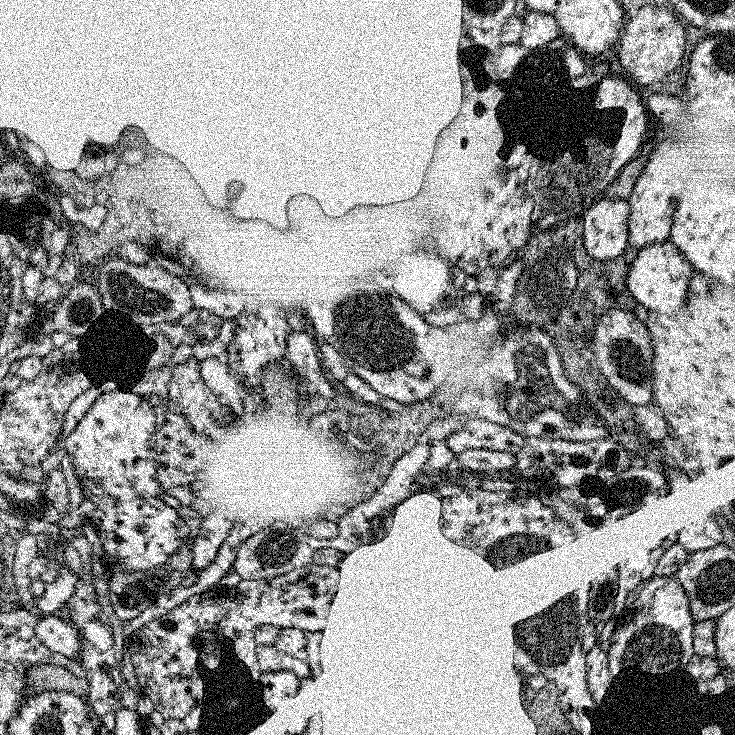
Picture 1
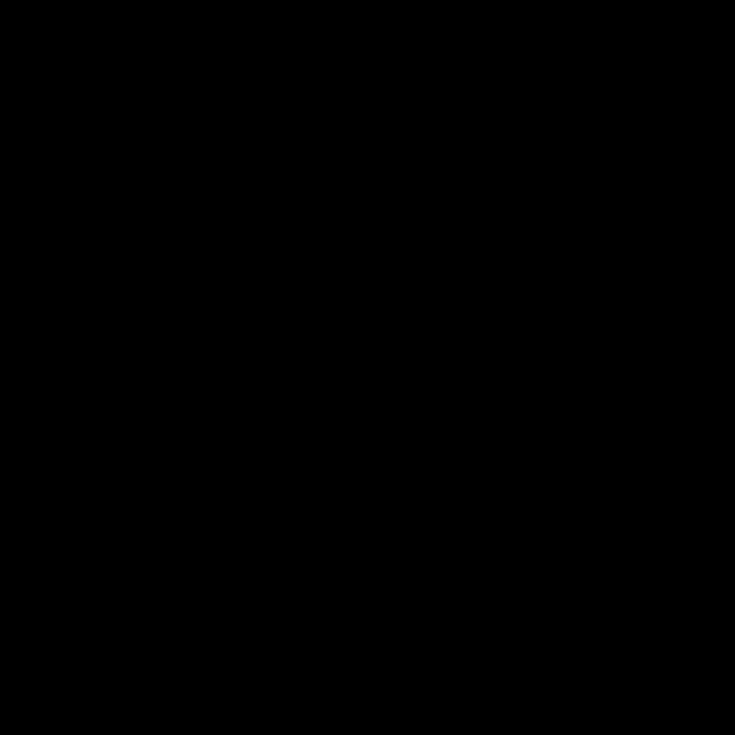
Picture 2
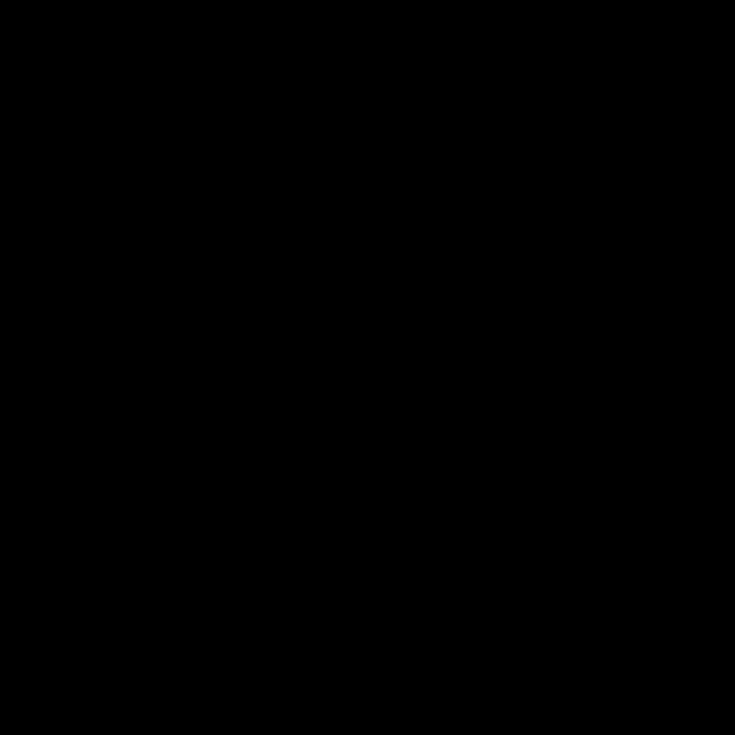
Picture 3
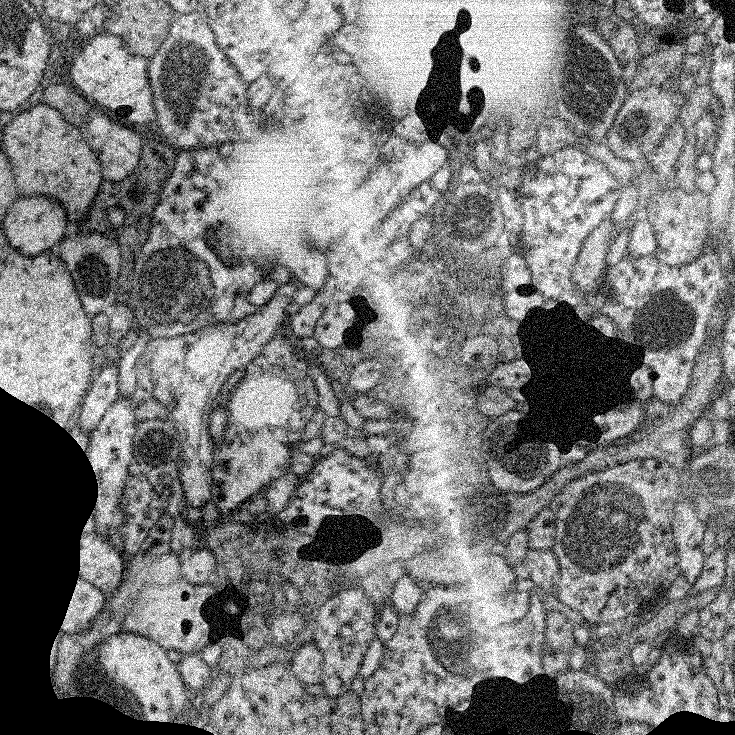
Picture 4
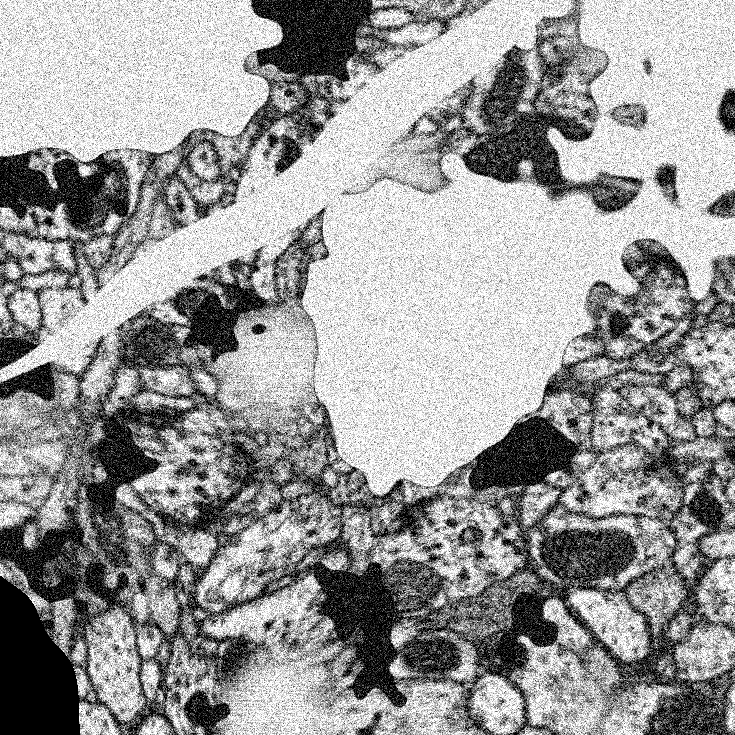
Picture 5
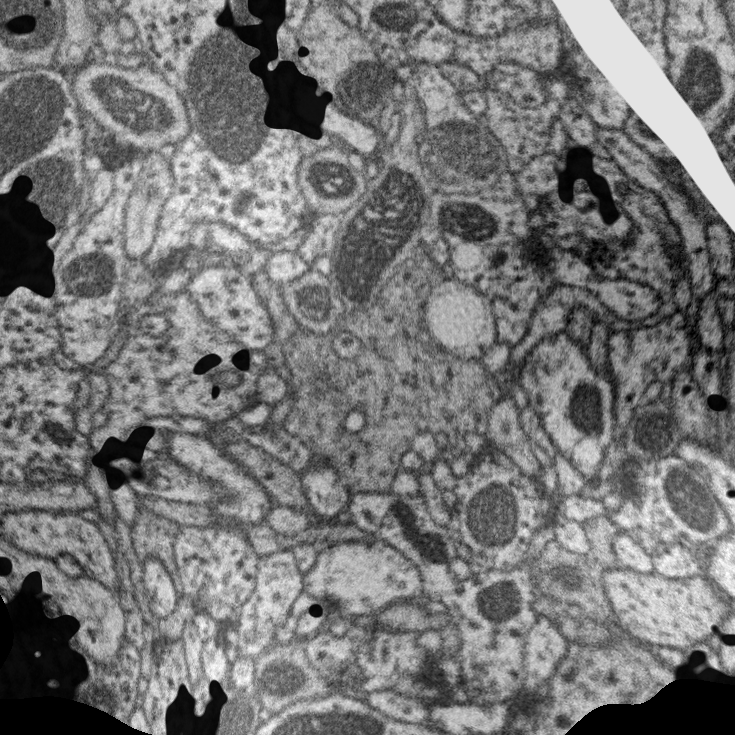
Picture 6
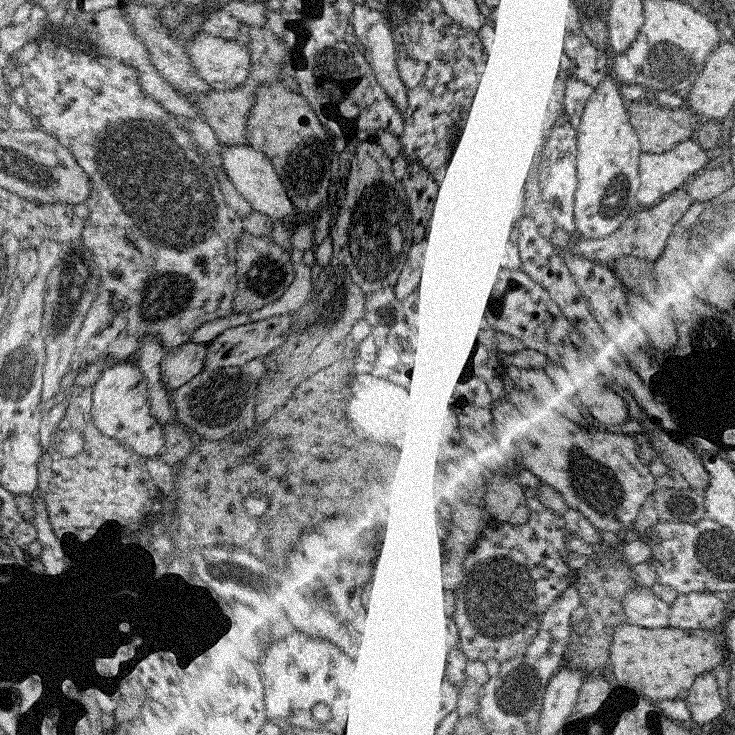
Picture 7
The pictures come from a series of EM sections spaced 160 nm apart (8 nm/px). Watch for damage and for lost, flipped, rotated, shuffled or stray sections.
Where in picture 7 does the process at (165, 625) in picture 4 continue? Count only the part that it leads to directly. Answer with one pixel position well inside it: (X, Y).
(662, 663)

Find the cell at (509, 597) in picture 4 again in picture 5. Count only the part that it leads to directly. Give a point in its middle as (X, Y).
(23, 305)

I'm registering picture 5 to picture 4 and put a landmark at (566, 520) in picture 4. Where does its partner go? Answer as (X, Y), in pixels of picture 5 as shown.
(105, 234)

